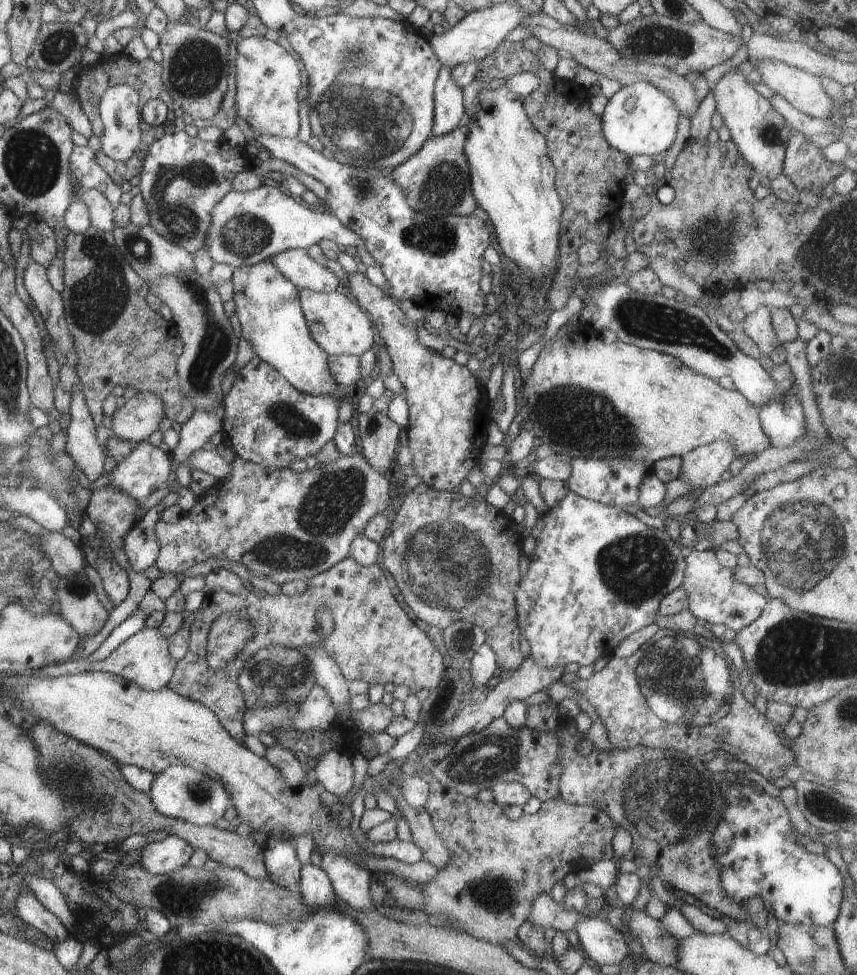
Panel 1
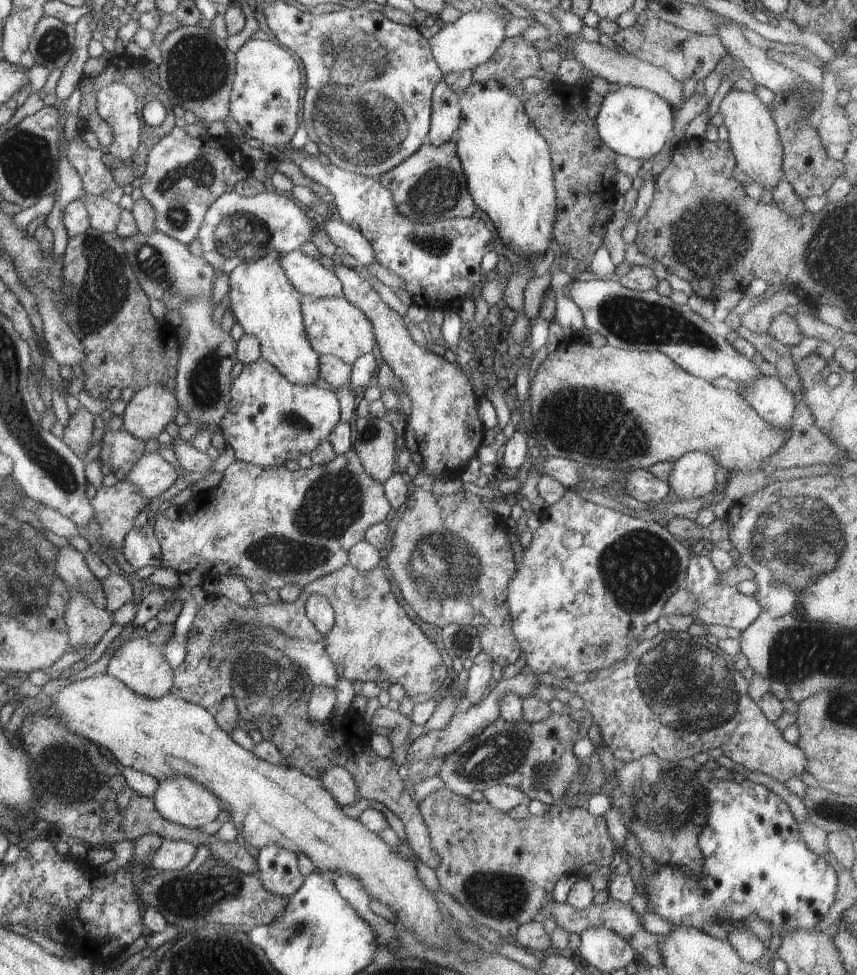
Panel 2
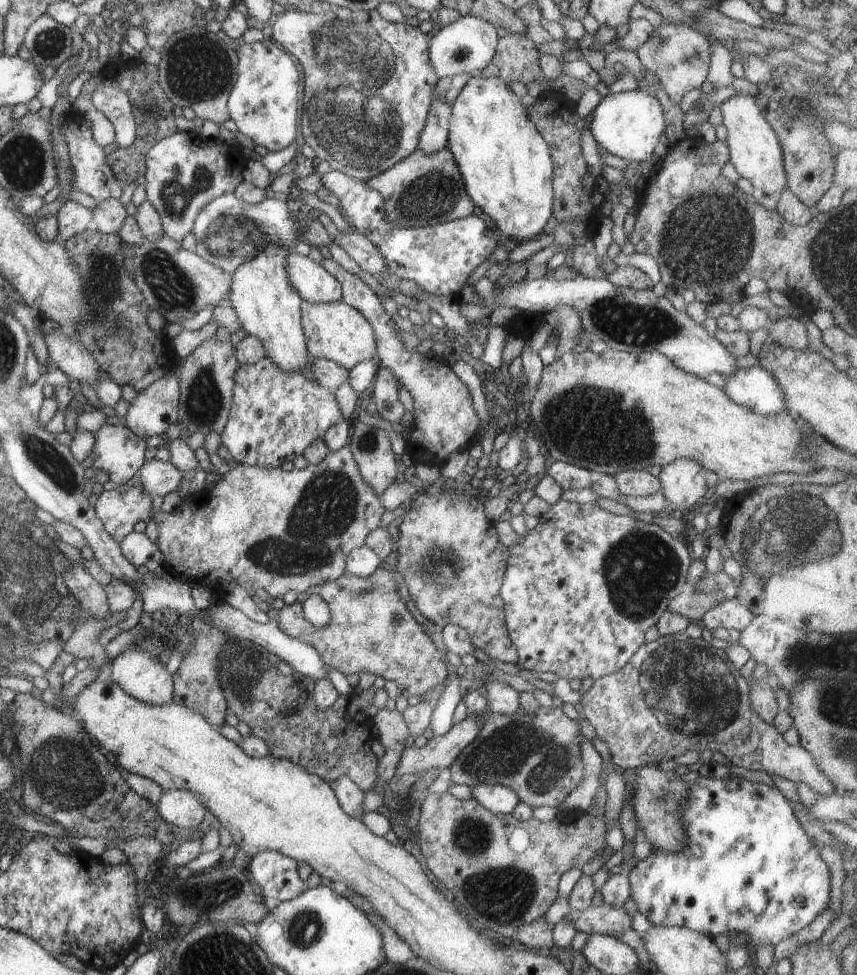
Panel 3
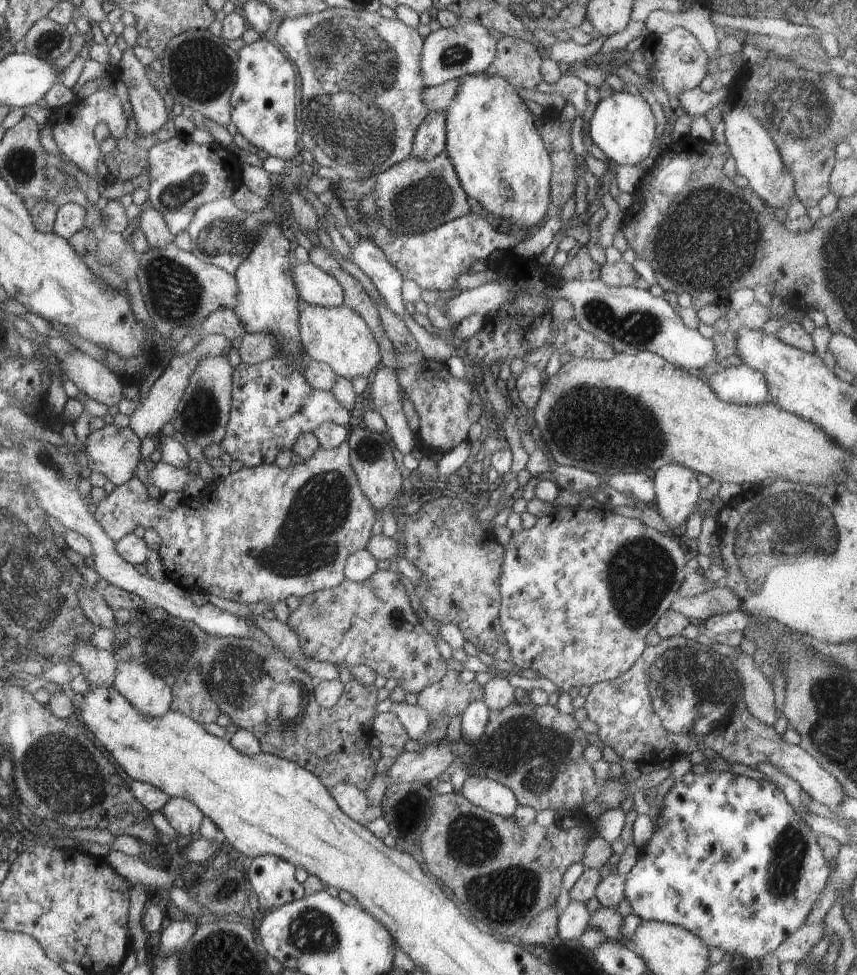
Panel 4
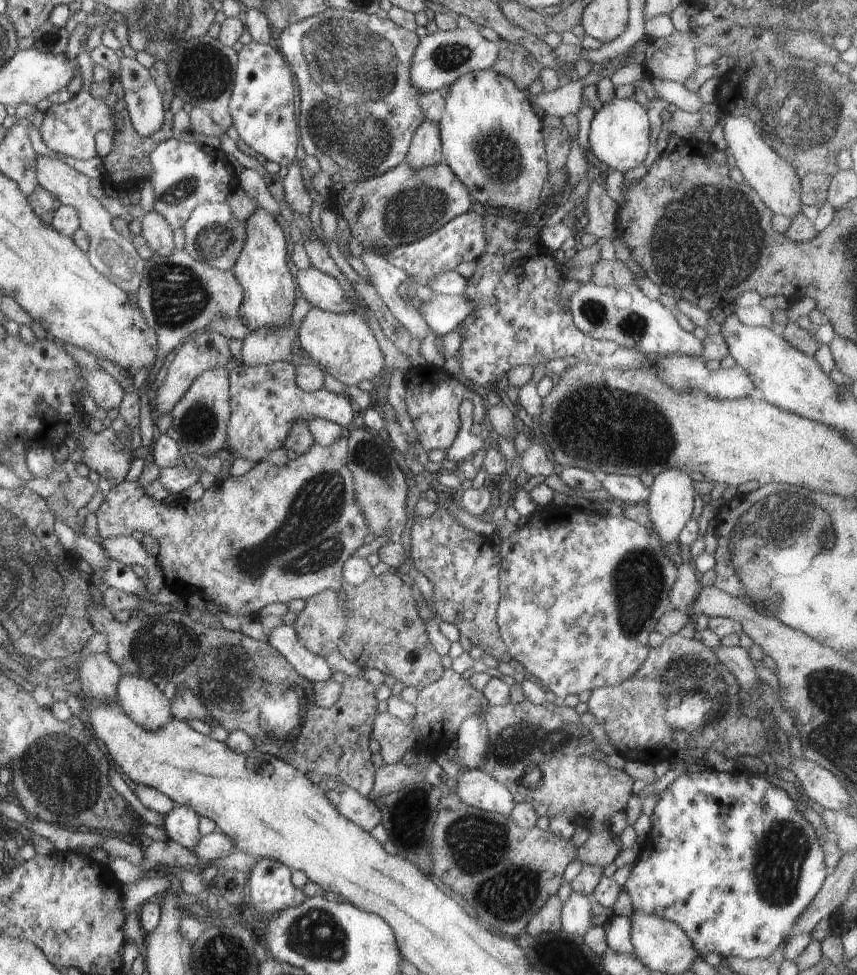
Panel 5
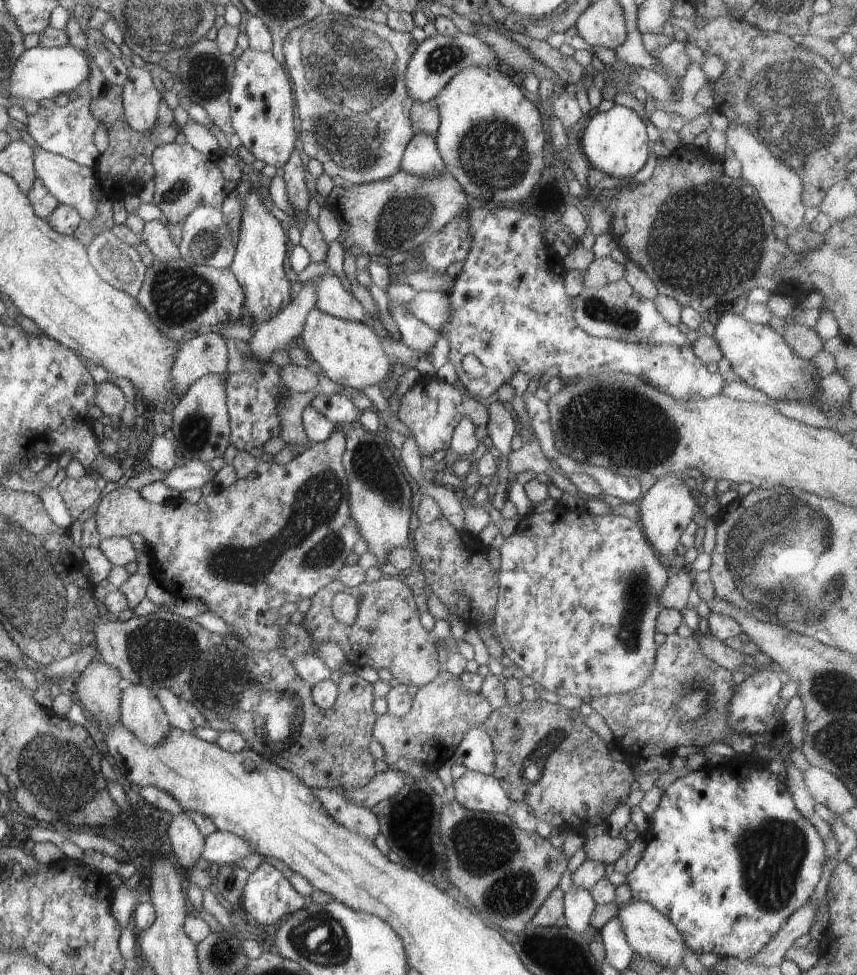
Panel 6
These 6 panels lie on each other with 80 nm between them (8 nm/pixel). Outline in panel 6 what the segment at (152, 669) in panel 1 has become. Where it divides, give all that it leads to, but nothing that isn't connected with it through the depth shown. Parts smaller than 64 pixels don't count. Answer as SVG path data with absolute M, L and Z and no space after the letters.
M125 683L119 720L148 744L162 744L172 728L156 692L144 684Z

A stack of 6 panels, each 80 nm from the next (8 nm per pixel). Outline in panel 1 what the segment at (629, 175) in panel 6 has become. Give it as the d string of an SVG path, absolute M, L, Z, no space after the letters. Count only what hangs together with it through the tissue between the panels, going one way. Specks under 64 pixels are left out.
M636 82L624 86L608 100L602 118L604 139L612 148L628 154L628 157L646 155L653 157L672 149L677 137L680 110L674 100L648 82Z

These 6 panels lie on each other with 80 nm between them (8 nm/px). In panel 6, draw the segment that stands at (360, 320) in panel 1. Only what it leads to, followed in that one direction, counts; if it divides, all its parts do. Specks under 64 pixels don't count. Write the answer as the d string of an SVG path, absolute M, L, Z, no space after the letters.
M314 308L304 324L299 343L309 358L320 364L323 374L344 387L362 389L380 384L390 372L388 360L375 330L356 320L343 320Z

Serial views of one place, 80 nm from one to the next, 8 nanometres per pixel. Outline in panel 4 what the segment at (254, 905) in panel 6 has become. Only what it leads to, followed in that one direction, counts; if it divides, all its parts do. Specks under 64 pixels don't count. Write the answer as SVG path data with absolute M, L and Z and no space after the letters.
M273 855L252 859L245 873L255 907L276 909L303 898L304 887L296 880L296 872L294 864Z

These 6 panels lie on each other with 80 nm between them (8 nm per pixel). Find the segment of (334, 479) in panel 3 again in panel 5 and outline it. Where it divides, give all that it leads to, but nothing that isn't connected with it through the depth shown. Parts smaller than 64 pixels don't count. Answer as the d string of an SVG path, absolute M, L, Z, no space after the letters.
M346 435L336 440L332 446L320 446L317 443L302 455L298 455L294 460L290 460L284 466L272 466L267 461L256 463L256 465L242 476L229 478L225 482L220 482L218 486L208 488L204 496L197 502L179 502L178 506L168 506L164 502L158 502L150 496L146 496L143 487L138 482L123 481L121 484L112 486L110 492L104 496L104 502L96 512L98 519L99 536L102 539L116 538L120 536L131 537L134 531L144 533L144 535L154 536L160 543L160 552L158 552L158 564L164 572L164 585L169 588L180 598L186 600L191 595L198 594L204 601L212 601L220 604L220 609L231 616L250 616L253 619L259 619L259 613L266 604L271 603L288 603L294 599L308 599L315 596L325 589L333 589L338 592L345 585L342 578L343 566L346 560L349 560L353 554L364 546L364 538L368 537L370 528L366 522L366 516L362 508L358 506L356 490L354 490L354 476L348 470L348 444Z

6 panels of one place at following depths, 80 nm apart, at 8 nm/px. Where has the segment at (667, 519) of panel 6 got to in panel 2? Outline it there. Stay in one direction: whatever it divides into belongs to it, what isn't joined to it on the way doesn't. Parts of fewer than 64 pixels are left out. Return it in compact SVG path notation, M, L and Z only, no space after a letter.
M691 451L675 462L668 476L670 492L680 500L694 500L713 492L717 485L716 471L720 464L708 452Z

